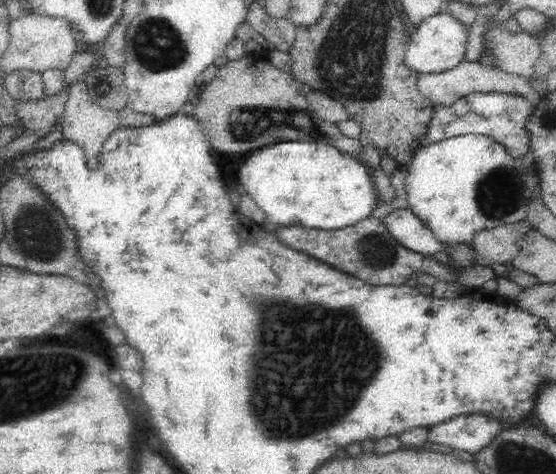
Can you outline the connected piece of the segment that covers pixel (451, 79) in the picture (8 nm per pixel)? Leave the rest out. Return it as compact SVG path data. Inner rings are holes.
M462 62L456 68L445 70L436 74L420 74L417 78L417 86L421 94L429 99L434 105L453 106L463 96L469 96L473 92L479 94L499 93L516 94L529 101L533 96L533 86L526 76L509 74L495 69L491 65L482 65L480 62Z

